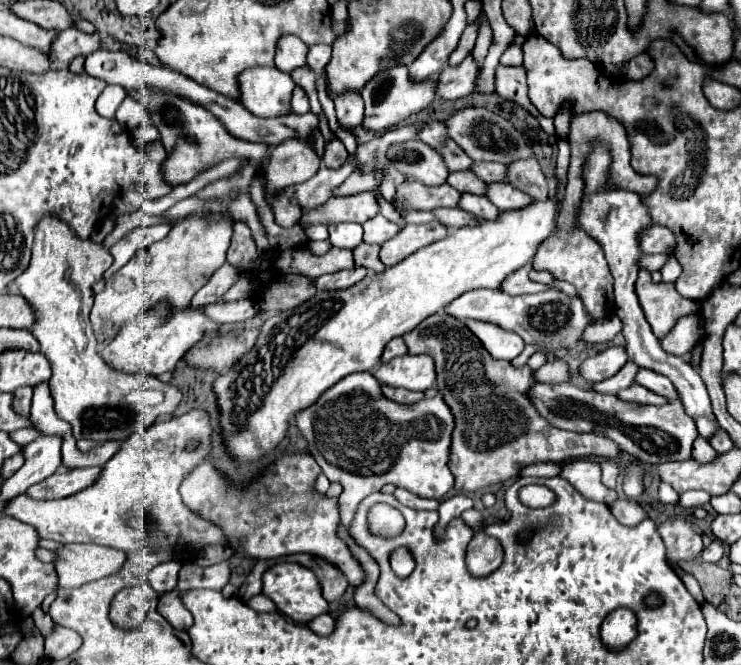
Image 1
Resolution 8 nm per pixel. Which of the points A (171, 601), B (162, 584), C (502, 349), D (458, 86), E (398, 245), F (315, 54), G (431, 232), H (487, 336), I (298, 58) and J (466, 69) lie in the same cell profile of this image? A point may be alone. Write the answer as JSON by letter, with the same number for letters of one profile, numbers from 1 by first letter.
{"A":1,"B":2,"C":3,"D":4,"E":5,"F":6,"G":5,"H":3,"I":7,"J":4}

